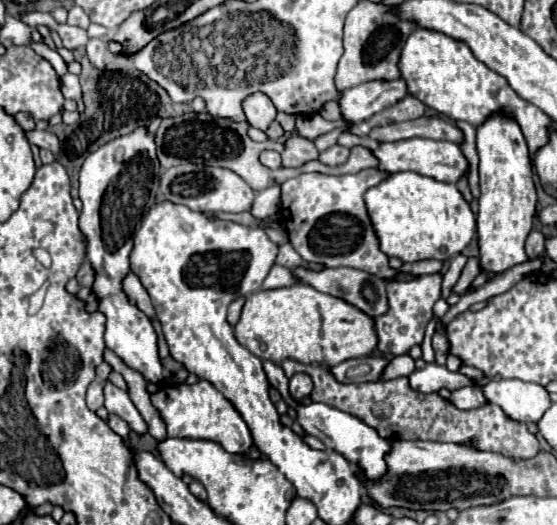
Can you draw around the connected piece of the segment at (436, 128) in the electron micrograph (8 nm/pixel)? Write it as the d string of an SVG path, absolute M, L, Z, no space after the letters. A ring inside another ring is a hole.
M419 117L405 123L391 123L385 127L375 127L369 133L375 141L401 141L411 137L425 137L425 139L445 139L453 143L461 143L463 133L449 121L439 117Z

